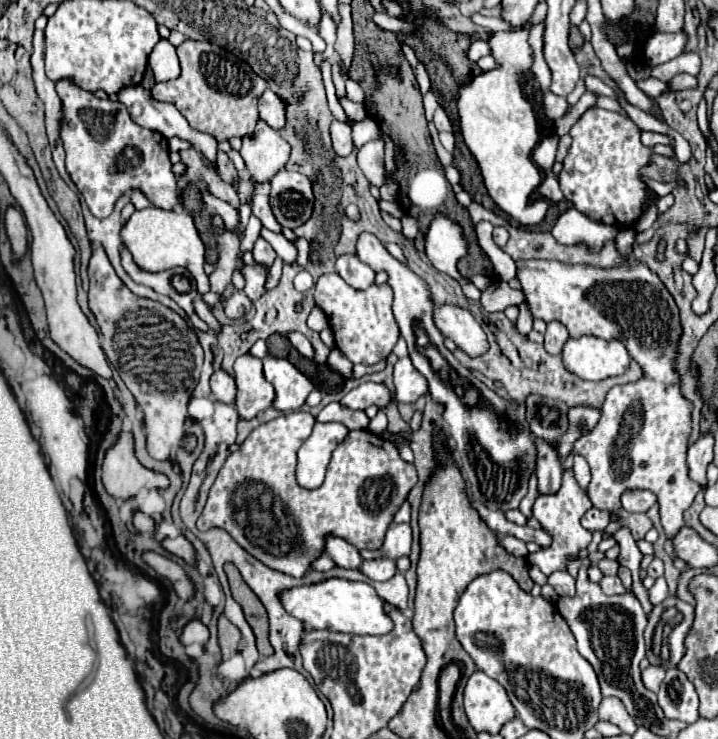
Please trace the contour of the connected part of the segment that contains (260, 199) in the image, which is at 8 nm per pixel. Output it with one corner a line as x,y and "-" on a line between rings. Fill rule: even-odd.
254,193
254,203
252,203
252,213
262,221
262,225
274,233
282,233
280,223
276,221
270,205
268,205
268,195
266,193

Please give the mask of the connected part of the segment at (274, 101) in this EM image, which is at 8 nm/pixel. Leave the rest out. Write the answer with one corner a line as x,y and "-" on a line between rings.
266,89
266,95
262,95
262,99
258,99
258,109
260,109
260,119
266,125
270,125
276,131
284,129
284,125
286,125
286,105
272,89

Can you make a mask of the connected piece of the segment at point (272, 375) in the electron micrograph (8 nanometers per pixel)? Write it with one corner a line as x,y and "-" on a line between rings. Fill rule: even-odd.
266,355
264,363
264,377
274,385
276,399
274,409
280,411
296,411
306,403
306,397
314,389
312,381
298,371
290,361

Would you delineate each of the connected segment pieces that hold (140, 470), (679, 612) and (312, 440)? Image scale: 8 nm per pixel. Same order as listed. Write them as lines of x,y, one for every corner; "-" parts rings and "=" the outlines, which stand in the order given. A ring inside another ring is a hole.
120,433
118,443
106,453
102,465
102,481
106,491
120,499
120,497
134,497
142,487
160,489
168,487
168,477
162,473
154,473
138,463
134,457
132,433
=
668,597
664,603
652,609
646,637
646,657
652,665
662,665
664,669
676,667
686,653
684,639
692,629
694,605
682,599
=
316,421
312,435
298,449
296,479
304,489
318,489
324,483
330,455
346,435
348,429
342,423

